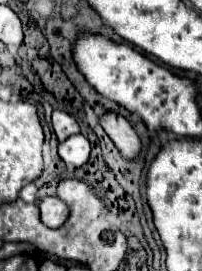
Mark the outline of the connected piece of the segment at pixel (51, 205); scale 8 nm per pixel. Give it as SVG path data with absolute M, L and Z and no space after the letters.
M45 197L39 203L39 207L41 207L41 221L47 227L61 227L69 217L69 209L59 197Z

